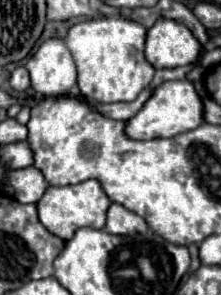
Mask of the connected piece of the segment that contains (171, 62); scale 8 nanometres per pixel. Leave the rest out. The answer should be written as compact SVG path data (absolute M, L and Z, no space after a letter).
M160 17L146 35L146 59L154 69L170 69L196 63L202 45L192 31L172 19Z

